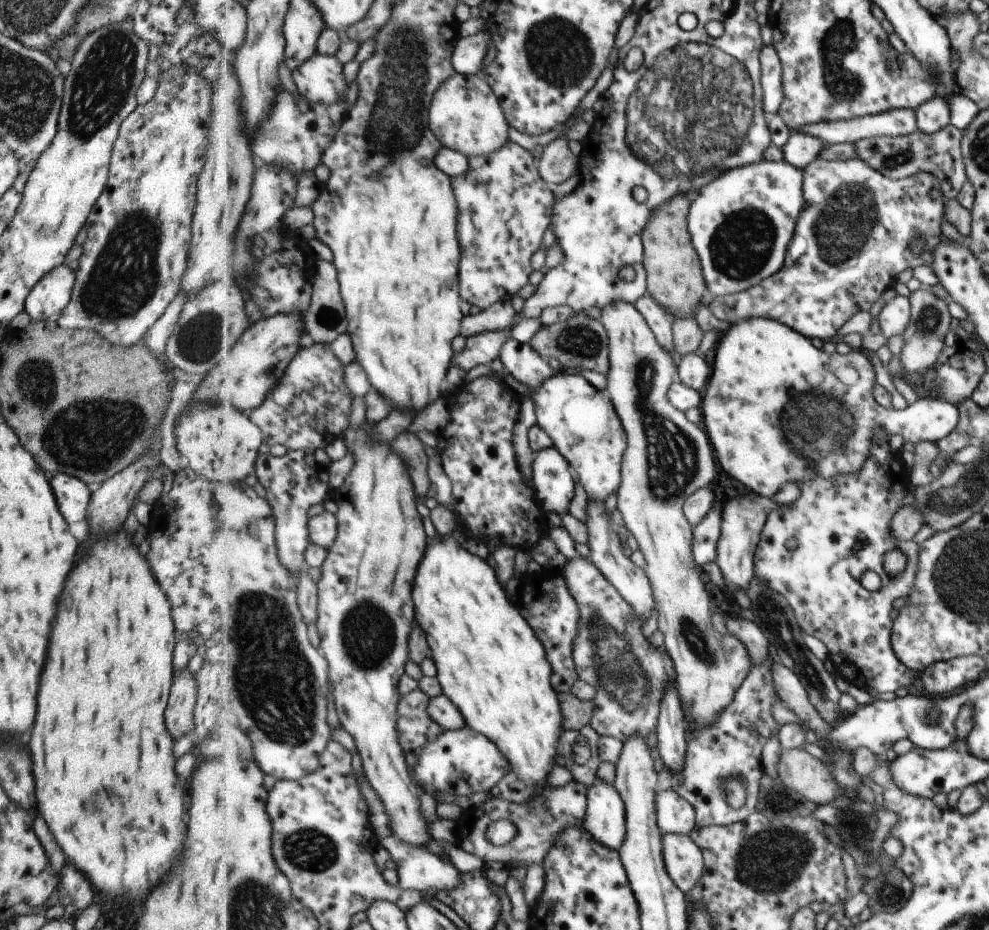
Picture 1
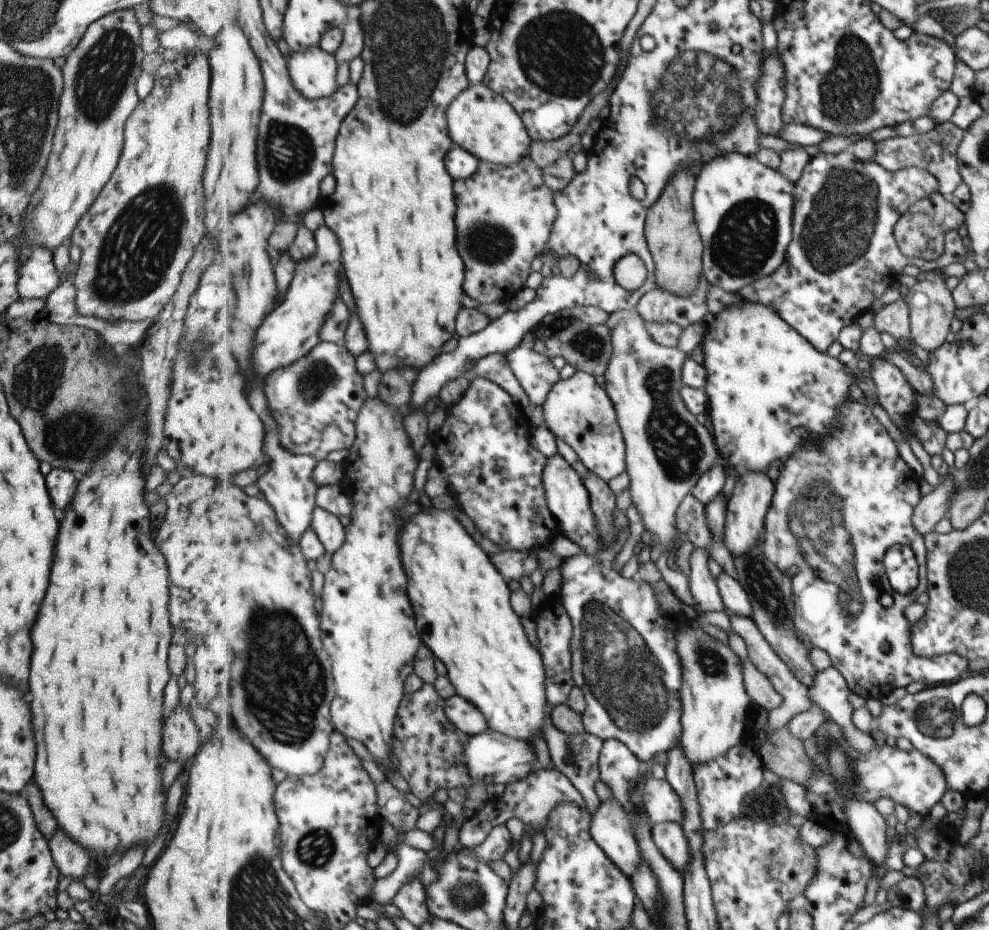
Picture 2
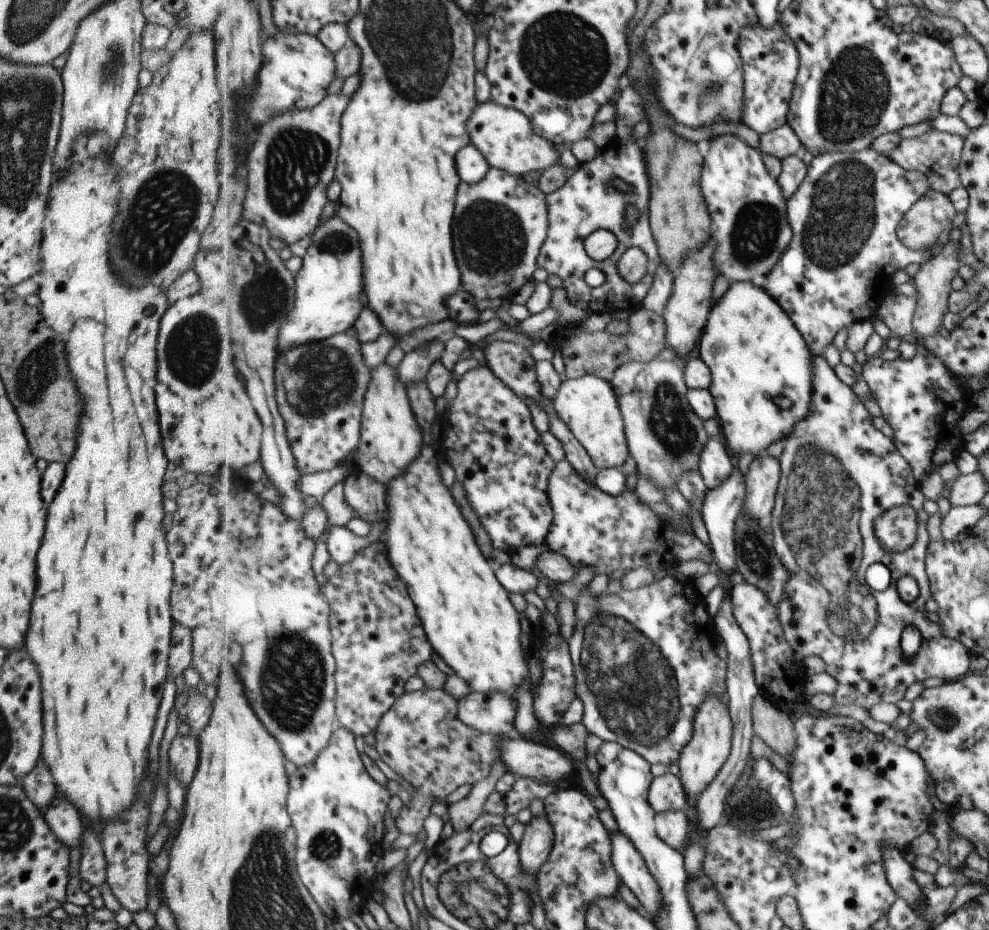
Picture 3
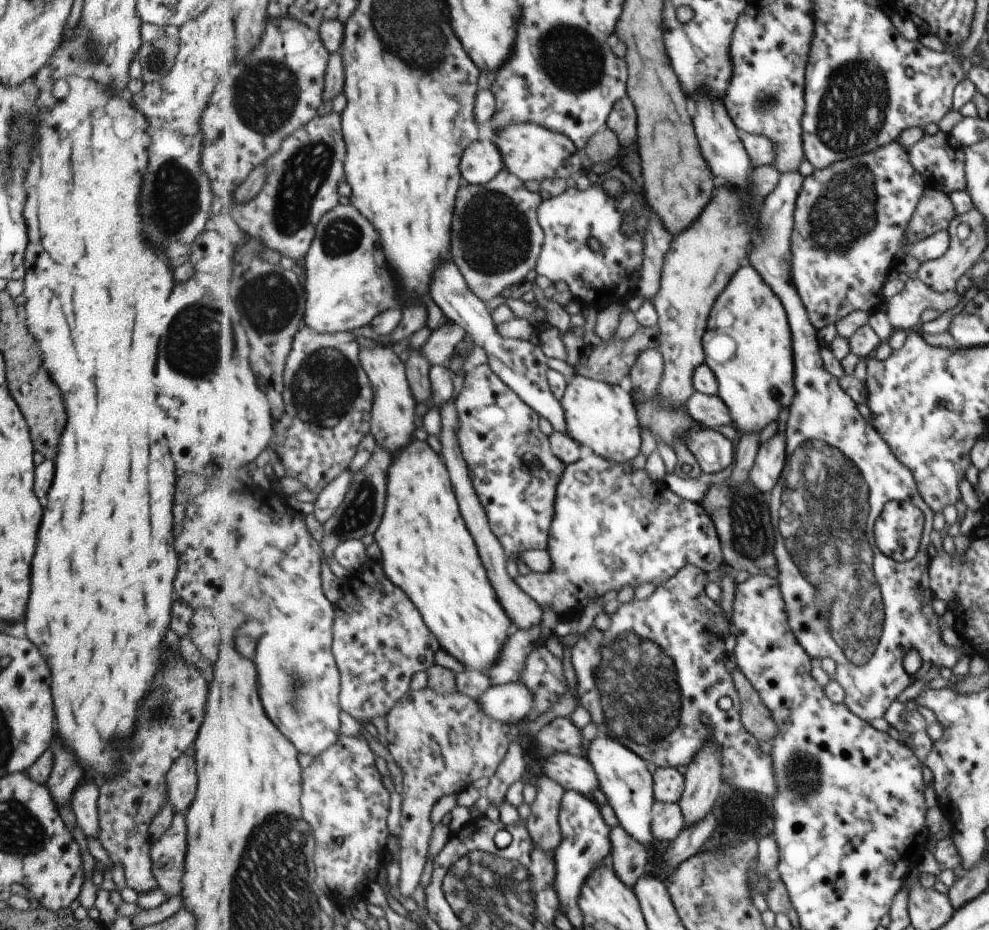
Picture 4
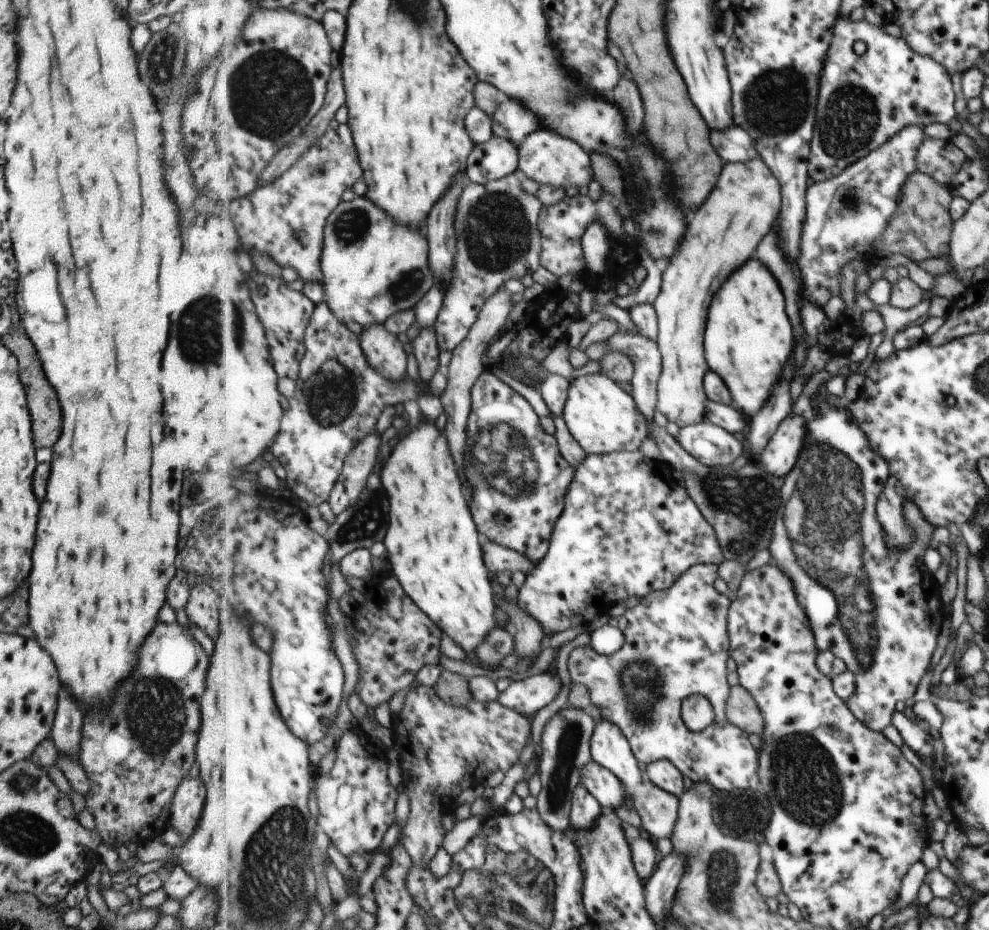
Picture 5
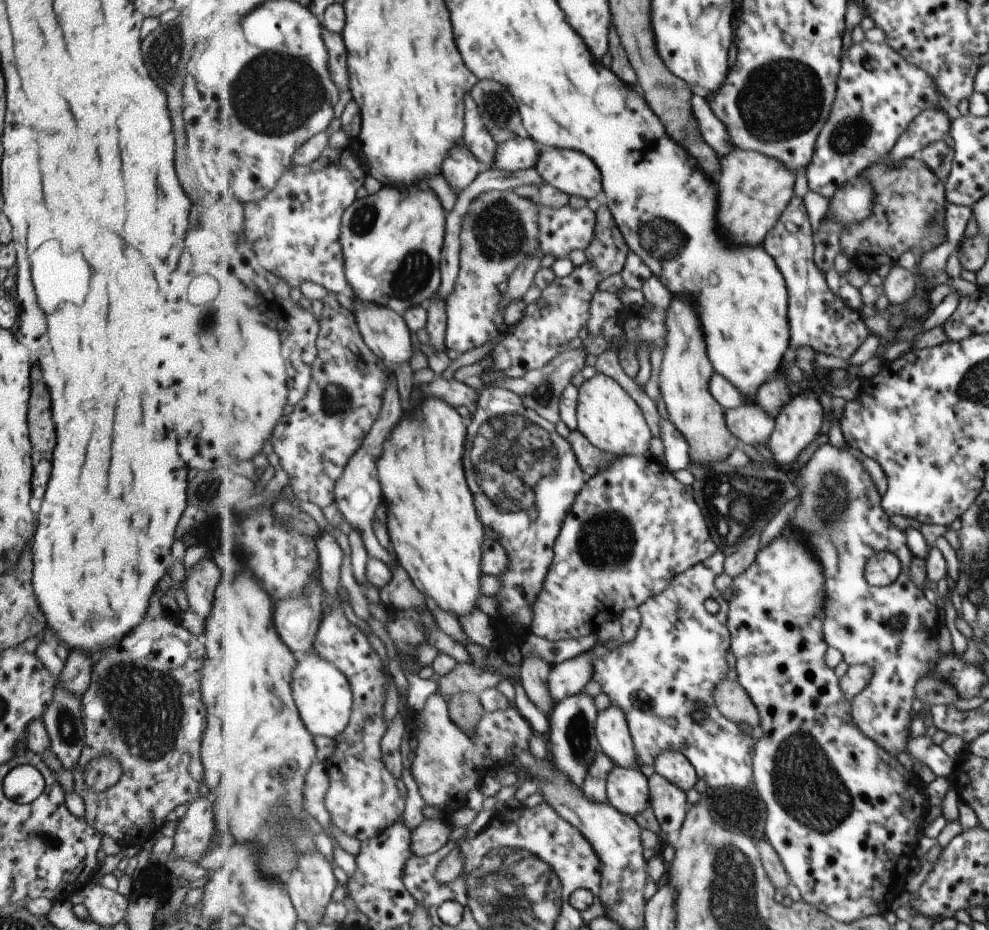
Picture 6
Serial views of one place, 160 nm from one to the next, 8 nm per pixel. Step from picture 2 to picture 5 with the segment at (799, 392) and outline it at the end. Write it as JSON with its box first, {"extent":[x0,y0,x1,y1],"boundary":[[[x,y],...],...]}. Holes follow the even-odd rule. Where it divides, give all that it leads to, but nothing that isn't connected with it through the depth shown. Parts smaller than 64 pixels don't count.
{"extent":[704,258,795,418],"boundary":[[[751,258],[745,266],[741,266],[741,270],[737,270],[737,274],[733,274],[733,278],[729,278],[729,282],[725,282],[725,286],[721,286],[708,318],[704,347],[709,366],[724,378],[738,404],[737,408],[749,418],[759,413],[772,396],[779,378],[784,377],[781,374],[787,368],[788,358],[794,350],[795,330],[785,308],[787,302],[781,288],[771,270],[757,258]]]}

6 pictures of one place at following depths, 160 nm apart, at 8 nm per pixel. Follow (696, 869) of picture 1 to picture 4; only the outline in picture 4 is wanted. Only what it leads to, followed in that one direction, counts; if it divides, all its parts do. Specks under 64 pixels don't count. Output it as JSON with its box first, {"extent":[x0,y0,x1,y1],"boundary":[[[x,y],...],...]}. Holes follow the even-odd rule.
{"extent":[651,801,686,841],"boundary":[[[655,801],[651,814],[652,831],[658,841],[674,841],[686,827],[686,820],[679,803]]]}

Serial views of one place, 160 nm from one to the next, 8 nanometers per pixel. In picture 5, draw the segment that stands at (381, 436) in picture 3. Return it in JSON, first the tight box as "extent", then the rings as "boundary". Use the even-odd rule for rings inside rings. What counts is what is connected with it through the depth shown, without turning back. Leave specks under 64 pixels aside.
{"extent":[360,323,407,381],"boundary":[[[385,323],[364,327],[360,341],[370,365],[378,373],[392,381],[404,381],[404,378],[407,377],[407,352],[405,352],[405,346],[401,344],[401,340],[397,338],[397,334],[393,334],[393,331],[390,331]]]}

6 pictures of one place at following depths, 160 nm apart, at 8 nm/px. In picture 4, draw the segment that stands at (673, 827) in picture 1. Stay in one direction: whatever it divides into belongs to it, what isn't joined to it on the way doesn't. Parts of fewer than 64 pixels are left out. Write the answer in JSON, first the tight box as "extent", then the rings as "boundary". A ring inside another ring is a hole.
{"extent":[654,767,686,803],"boundary":[[[657,767],[654,772],[654,794],[657,801],[678,803],[685,789],[686,776],[677,767]]]}

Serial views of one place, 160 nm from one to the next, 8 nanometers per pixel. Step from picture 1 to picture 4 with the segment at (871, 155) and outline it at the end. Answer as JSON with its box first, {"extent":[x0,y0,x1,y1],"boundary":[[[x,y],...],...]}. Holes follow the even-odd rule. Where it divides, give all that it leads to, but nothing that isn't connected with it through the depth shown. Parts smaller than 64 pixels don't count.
{"extent":[908,131,967,194],"boundary":[[[937,131],[933,135],[923,136],[910,146],[908,151],[909,162],[916,169],[917,174],[924,180],[927,186],[945,194],[953,191],[962,191],[967,179],[964,177],[964,148],[951,134]]]}

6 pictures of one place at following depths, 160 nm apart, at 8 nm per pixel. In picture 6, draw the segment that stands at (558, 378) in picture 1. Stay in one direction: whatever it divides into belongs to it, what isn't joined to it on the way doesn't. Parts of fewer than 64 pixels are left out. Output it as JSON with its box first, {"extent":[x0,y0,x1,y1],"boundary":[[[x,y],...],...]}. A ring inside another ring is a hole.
{"extent":[577,373,653,455],"boundary":[[[598,373],[591,380],[584,380],[577,400],[578,431],[597,446],[599,450],[615,455],[646,455],[653,440],[652,428],[645,419],[644,411],[635,399],[621,386],[616,379],[603,373]]]}

